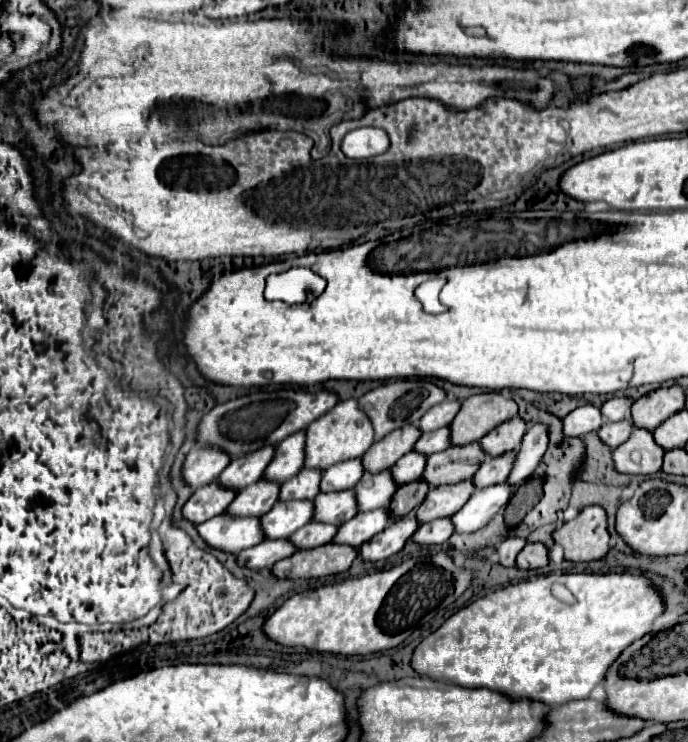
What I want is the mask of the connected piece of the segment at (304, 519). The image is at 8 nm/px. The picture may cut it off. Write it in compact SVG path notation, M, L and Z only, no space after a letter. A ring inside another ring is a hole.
M310 500L300 502L276 502L274 508L260 518L264 540L288 538L298 528L312 520L314 504Z

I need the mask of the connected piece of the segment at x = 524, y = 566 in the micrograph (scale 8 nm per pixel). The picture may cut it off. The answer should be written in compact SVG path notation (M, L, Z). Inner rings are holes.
M530 542L522 548L522 552L516 558L516 566L520 570L532 570L532 568L544 568L548 564L548 550L540 542Z

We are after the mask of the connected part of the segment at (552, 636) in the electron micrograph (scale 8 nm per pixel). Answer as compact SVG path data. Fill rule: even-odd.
M550 574L500 588L460 608L438 630L428 634L412 652L410 666L416 674L446 680L466 688L488 688L510 700L532 700L548 708L586 698L600 684L610 664L634 640L650 632L652 622L664 612L662 598L642 574ZM552 582L564 584L574 594L574 604L552 596Z

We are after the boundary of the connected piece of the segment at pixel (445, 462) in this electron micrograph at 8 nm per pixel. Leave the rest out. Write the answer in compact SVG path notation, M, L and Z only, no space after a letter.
M478 442L466 446L450 446L426 460L426 472L422 472L422 480L434 488L470 480L484 458L486 454Z

